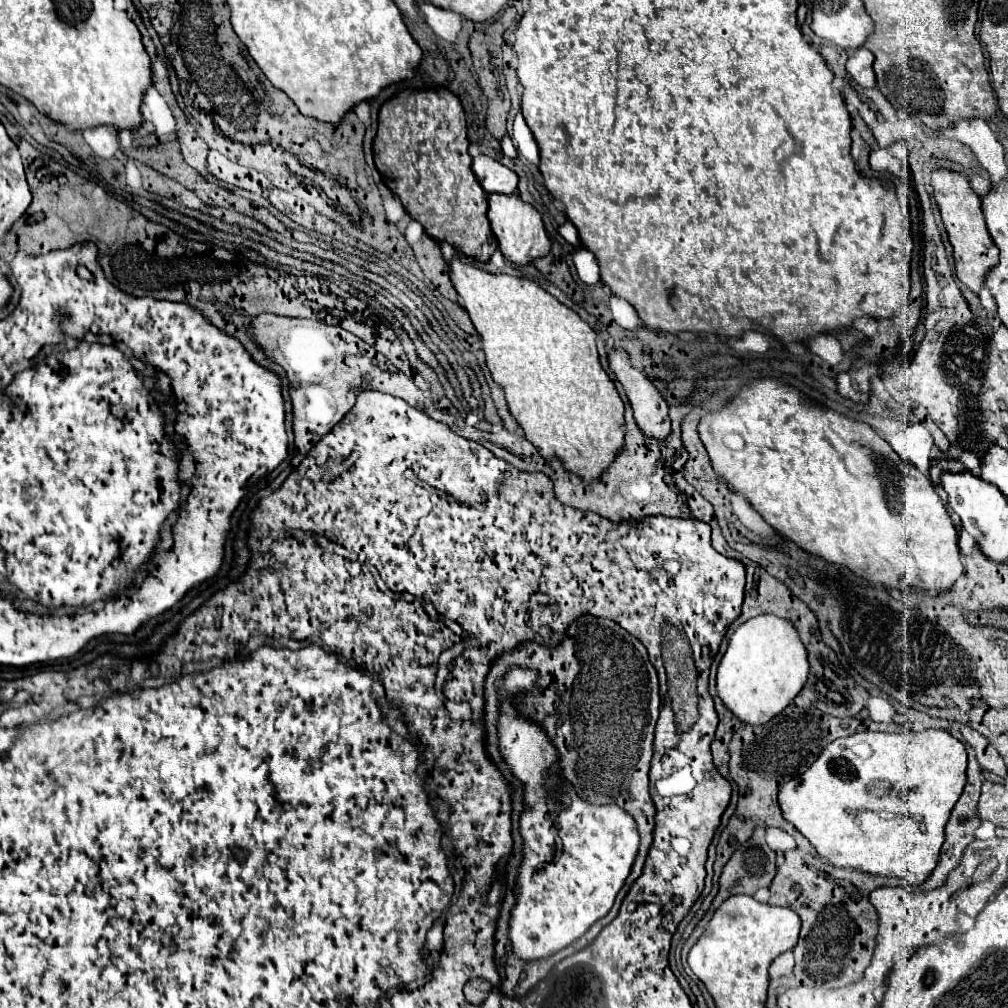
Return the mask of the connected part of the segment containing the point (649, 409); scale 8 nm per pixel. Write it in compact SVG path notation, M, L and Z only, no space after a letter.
M609 349L609 367L627 393L639 429L647 437L665 439L671 431L667 403L653 381L649 381L631 365L629 353L625 349Z

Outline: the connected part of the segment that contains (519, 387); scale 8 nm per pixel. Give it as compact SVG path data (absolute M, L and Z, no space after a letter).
M457 251L449 261L449 277L463 299L463 307L467 309L477 333L481 335L493 381L505 389L509 409L523 427L525 437L539 447L543 457L561 459L569 471L581 475L583 479L591 481L599 477L623 447L623 401L615 383L599 363L595 331L539 283L525 277L483 271L465 263Z

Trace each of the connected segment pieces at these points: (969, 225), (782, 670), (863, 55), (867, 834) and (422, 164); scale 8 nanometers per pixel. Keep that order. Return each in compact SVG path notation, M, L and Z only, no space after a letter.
M935 167L931 171L931 187L933 187L933 197L937 201L945 231L953 245L955 273L961 279L961 283L965 283L973 293L979 293L979 289L985 281L985 273L999 261L999 249L995 247L991 235L985 227L981 199L971 189L963 171L957 173L957 171L949 171L943 167Z
M767 613L749 619L731 635L729 647L717 669L717 693L725 707L743 723L761 725L779 715L799 695L807 677L807 651L795 625Z
M859 47L847 61L847 71L861 87L875 87L875 71L873 71L873 53L865 47Z
M943 729L903 733L855 733L829 743L819 759L803 773L801 783L791 779L779 789L783 817L791 821L813 845L819 857L835 867L857 869L871 875L893 875L911 885L925 883L939 861L943 827L965 787L967 753L951 733Z
M405 89L389 99L379 111L379 129L373 141L373 155L375 167L385 185L399 195L407 213L419 221L425 233L433 239L445 239L465 255L473 255L477 261L487 261L497 245L493 245L493 231L487 219L487 193L477 183L467 149L469 139L465 111L457 95L449 89Z

